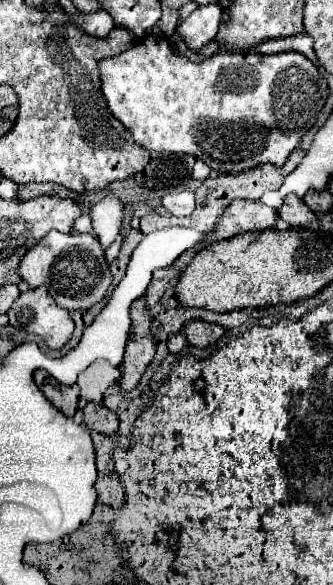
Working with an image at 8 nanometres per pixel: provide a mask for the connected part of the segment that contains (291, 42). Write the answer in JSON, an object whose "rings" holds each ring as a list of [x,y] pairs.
{"rings":[[[305,33],[292,35],[292,37],[280,37],[280,39],[272,39],[272,41],[262,41],[254,51],[256,51],[256,53],[262,53],[262,55],[282,53],[282,51],[300,51],[300,53],[304,53],[310,61],[316,63],[313,39]]]}

